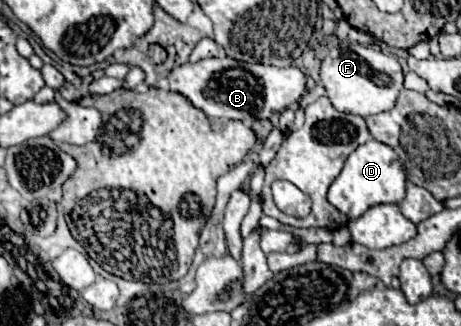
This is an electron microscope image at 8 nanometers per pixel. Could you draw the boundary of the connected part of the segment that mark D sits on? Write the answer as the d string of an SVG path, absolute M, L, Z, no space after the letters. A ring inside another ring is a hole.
M368 140L358 146L346 160L340 176L332 182L328 200L350 220L360 218L370 206L376 204L398 204L406 196L406 172L398 154L384 142Z

